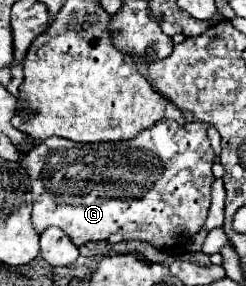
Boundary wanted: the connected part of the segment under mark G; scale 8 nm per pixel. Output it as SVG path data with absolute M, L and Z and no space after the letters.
M161 120L139 132L127 142L105 144L77 144L71 140L49 138L35 144L27 156L21 158L21 166L31 178L33 194L33 228L41 234L49 226L65 230L75 246L87 242L107 240L111 234L121 232L125 240L149 242L155 248L171 248L191 240L205 224L207 210L211 206L211 166L215 152L207 138L205 122L189 122L179 126L175 120Z

